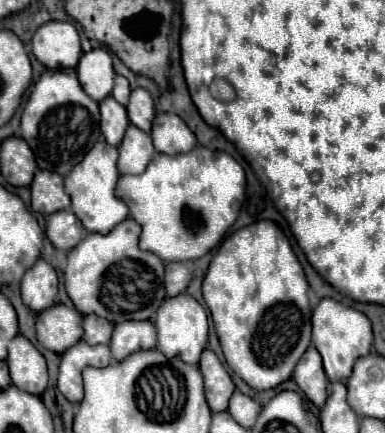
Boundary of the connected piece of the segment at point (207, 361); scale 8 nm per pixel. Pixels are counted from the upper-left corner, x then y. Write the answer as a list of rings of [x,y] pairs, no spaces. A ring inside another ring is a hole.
[[[204,349],[200,355],[200,371],[204,377],[204,393],[210,409],[216,411],[226,411],[228,409],[228,399],[234,393],[234,383],[220,363],[220,359],[214,355],[214,351]]]

